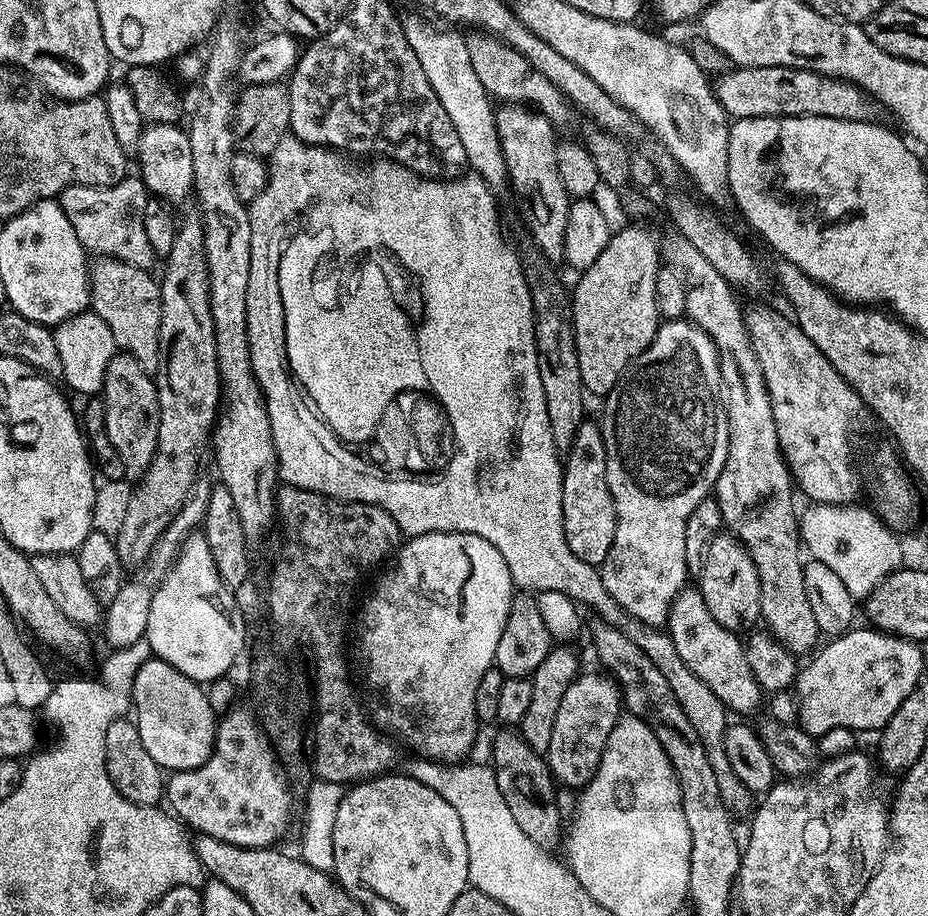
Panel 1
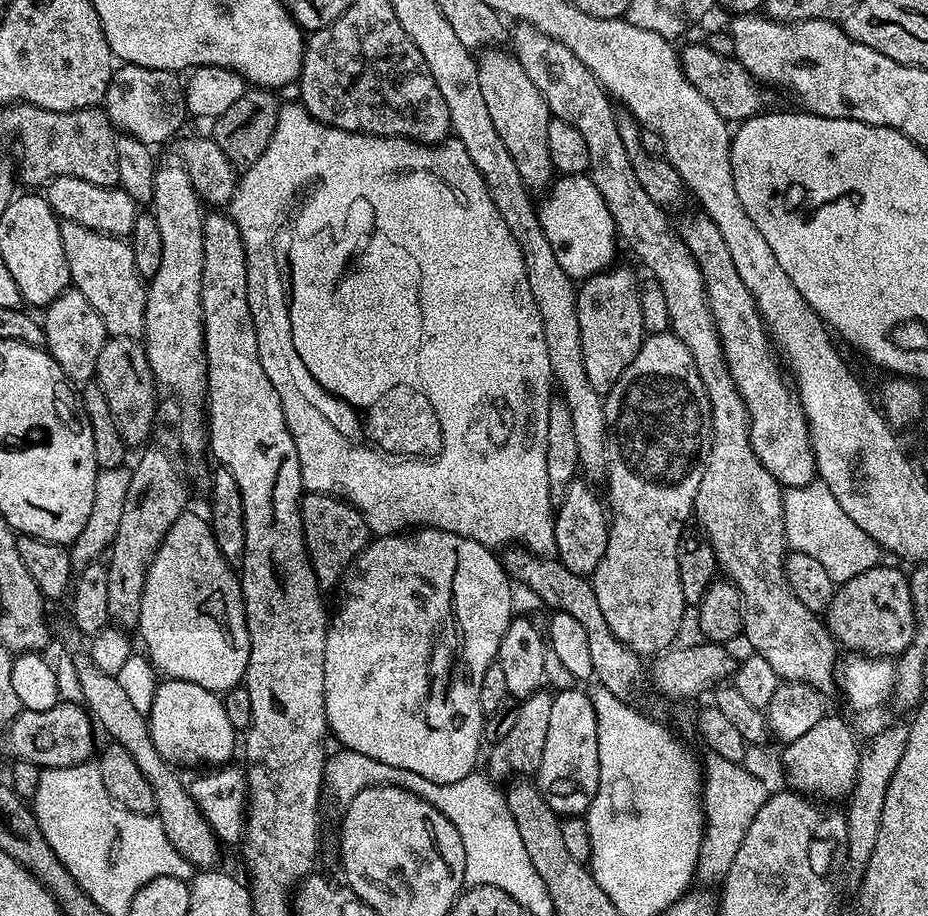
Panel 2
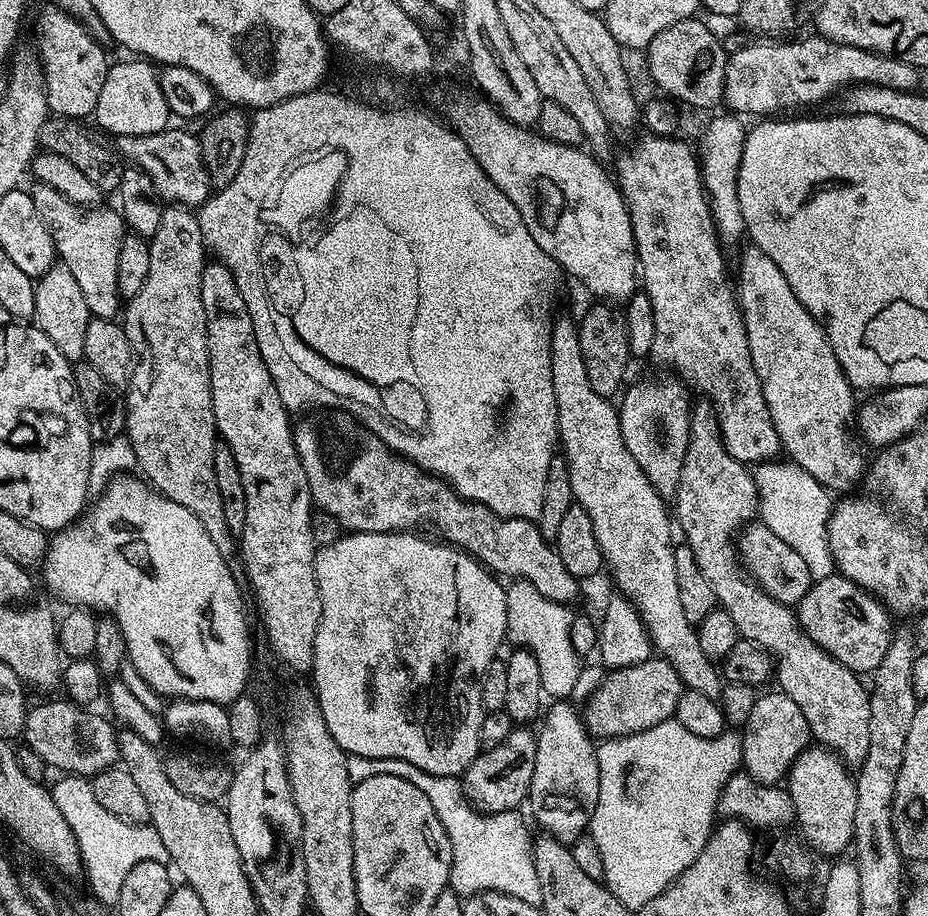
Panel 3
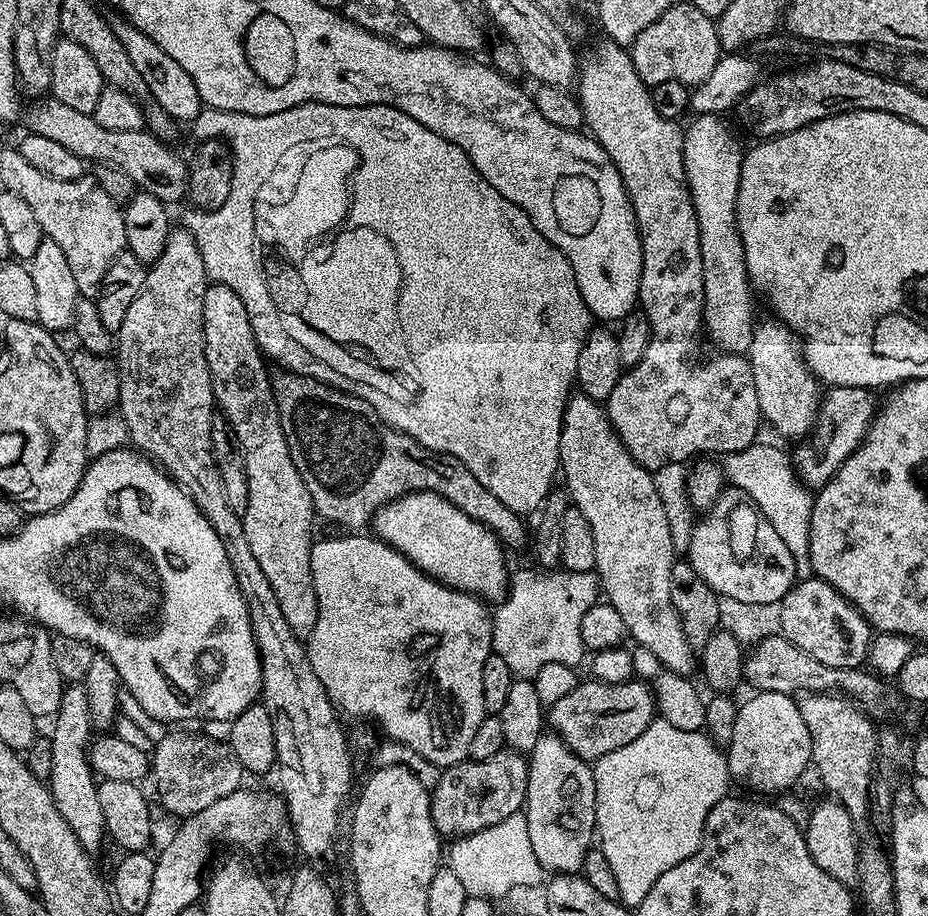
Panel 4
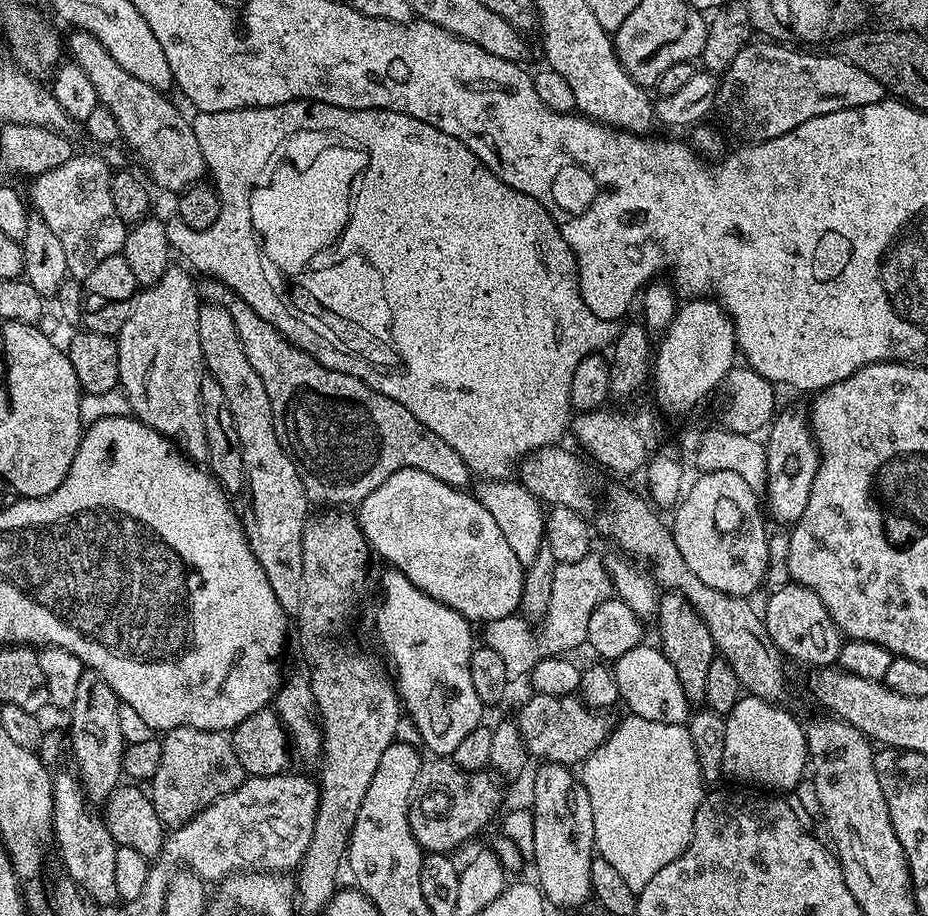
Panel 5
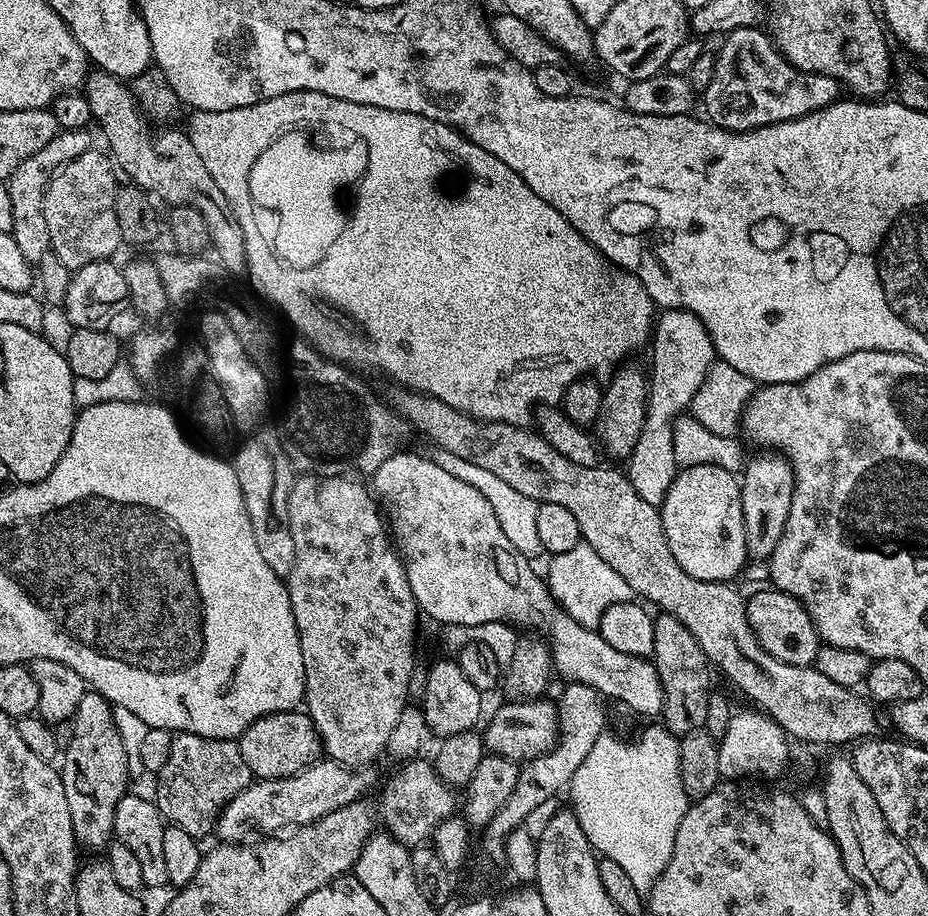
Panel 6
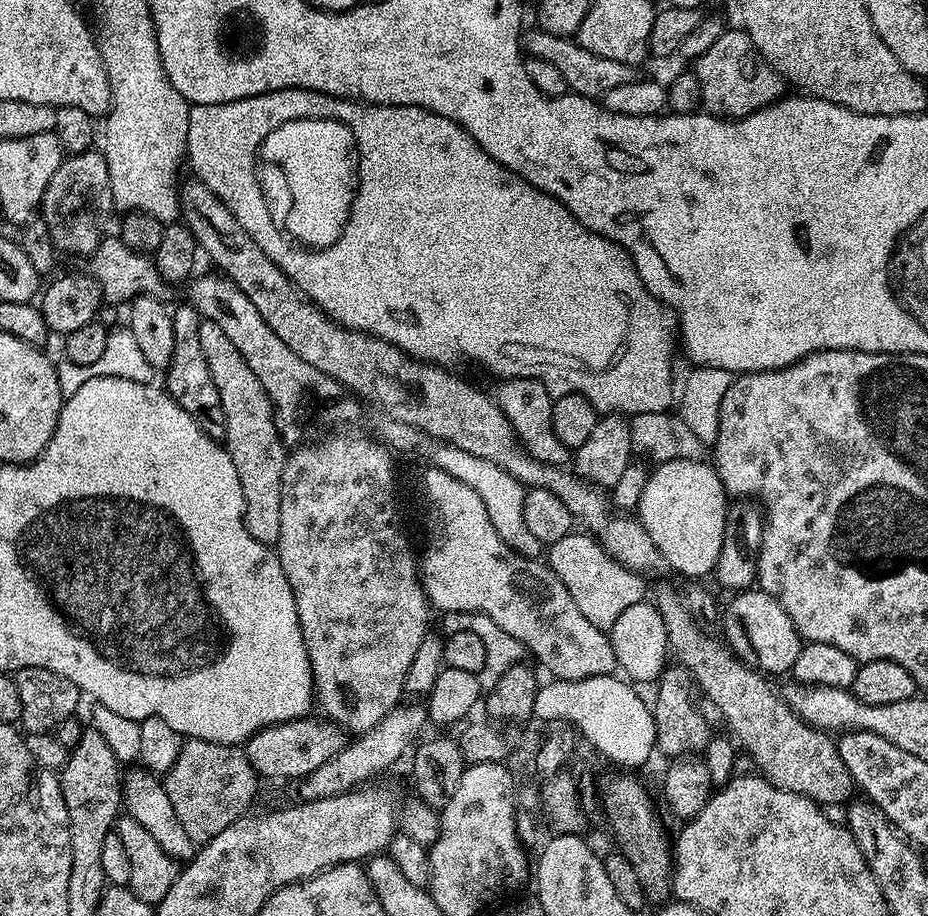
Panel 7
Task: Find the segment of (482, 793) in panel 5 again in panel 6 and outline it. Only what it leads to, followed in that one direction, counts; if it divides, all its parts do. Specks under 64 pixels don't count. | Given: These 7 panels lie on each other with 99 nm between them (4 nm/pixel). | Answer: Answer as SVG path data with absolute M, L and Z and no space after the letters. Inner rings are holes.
M420 759L401 763L392 784L386 785L380 796L380 808L388 812L387 831L409 846L420 846L431 841L438 825L449 819L458 808L458 796L452 793L455 792L453 785L447 784L429 761L427 764Z

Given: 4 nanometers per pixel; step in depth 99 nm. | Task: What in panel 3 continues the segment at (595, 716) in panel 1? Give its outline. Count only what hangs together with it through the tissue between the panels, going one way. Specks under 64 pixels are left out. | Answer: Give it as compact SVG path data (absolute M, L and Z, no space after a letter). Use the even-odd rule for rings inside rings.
M557 699L549 703L542 719L540 728L536 732L536 753L534 754L534 778L530 782L527 803L532 804L532 816L541 824L543 831L556 840L563 842L576 842L580 831L587 829L592 822L594 806L598 802L598 786L600 775L598 774L598 758L596 757L597 745L593 737L589 736L588 728L582 721L581 713L575 703L567 699Z

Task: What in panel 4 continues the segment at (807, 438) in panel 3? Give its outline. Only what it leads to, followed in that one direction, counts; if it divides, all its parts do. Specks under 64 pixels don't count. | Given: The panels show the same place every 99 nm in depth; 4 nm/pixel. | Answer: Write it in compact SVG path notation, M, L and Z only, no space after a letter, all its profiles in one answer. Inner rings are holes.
M768 318L764 325L757 323L753 330L753 340L750 349L750 363L754 374L754 390L758 390L760 399L760 414L780 432L799 432L804 438L812 431L812 425L816 423L816 414L820 410L822 388L815 376L812 375L808 364L804 361L801 341L795 332L791 332L786 325Z

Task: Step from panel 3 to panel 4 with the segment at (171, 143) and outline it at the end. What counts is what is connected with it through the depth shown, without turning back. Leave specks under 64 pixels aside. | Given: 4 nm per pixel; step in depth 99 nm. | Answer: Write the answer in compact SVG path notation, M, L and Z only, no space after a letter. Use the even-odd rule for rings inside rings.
M44 98L32 112L28 124L35 135L51 138L61 146L66 146L70 154L78 154L85 162L93 165L122 170L126 178L130 178L139 191L154 194L166 206L172 206L175 200L183 201L188 190L188 160L178 153L171 152L163 139L148 130L106 130L106 126L98 126L92 114L82 114L82 110L74 110L61 100Z

